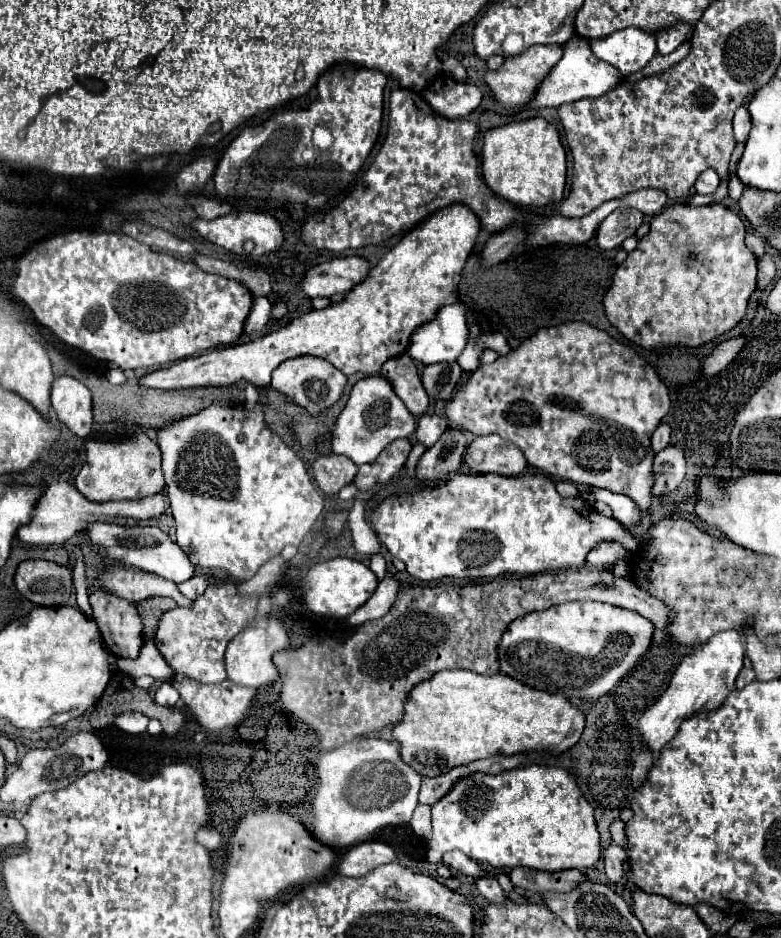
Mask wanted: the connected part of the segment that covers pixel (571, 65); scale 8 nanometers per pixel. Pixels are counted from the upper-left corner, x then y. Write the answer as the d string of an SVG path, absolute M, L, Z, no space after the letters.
M573 36L573 38L569 38L565 42L561 60L543 78L543 82L539 84L539 90L535 92L533 100L529 100L527 106L523 106L523 108L525 110L557 108L557 106L561 106L565 102L577 102L577 100L583 100L583 98L597 98L601 94L613 90L613 86L617 86L619 80L621 80L621 72L617 68L609 66L607 62L601 62L599 58L595 58L595 54L591 52L589 40Z

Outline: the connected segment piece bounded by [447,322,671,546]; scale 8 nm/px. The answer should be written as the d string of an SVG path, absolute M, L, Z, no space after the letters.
M569 322L541 328L507 356L477 368L447 404L447 418L473 436L499 434L517 444L531 466L557 480L629 496L641 510L641 520L635 528L627 530L637 544L643 546L651 542L649 530L653 526L649 516L655 456L651 450L651 434L669 412L669 404L667 386L659 380L653 366L631 346L613 340L607 332L601 332L587 322Z

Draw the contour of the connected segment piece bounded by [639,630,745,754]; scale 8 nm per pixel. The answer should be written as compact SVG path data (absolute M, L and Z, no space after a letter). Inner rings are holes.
M725 630L711 636L707 642L697 646L679 662L671 676L669 688L661 694L653 708L645 710L639 720L643 742L651 748L653 754L661 752L661 746L665 746L665 742L673 738L683 720L691 718L693 714L699 714L701 710L717 710L717 706L721 706L721 702L729 696L735 686L735 678L743 668L743 658L745 648L741 634L737 630Z

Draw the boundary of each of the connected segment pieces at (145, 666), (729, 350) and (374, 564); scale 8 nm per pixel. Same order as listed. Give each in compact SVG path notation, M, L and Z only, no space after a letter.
M147 640L141 648L141 654L137 660L129 662L125 658L117 660L117 666L123 674L127 674L129 678L139 678L139 676L153 676L155 680L167 680L169 676L173 676L171 666L165 662L165 658L161 656L161 652L157 650L153 640Z
M733 338L721 342L703 362L703 376L715 376L725 369L725 366L739 354L741 346L745 344L743 338Z
M373 556L371 562L369 562L369 568L371 568L373 574L377 576L377 582L381 582L383 576L385 576L385 572L387 572L387 562L385 562L383 556Z

